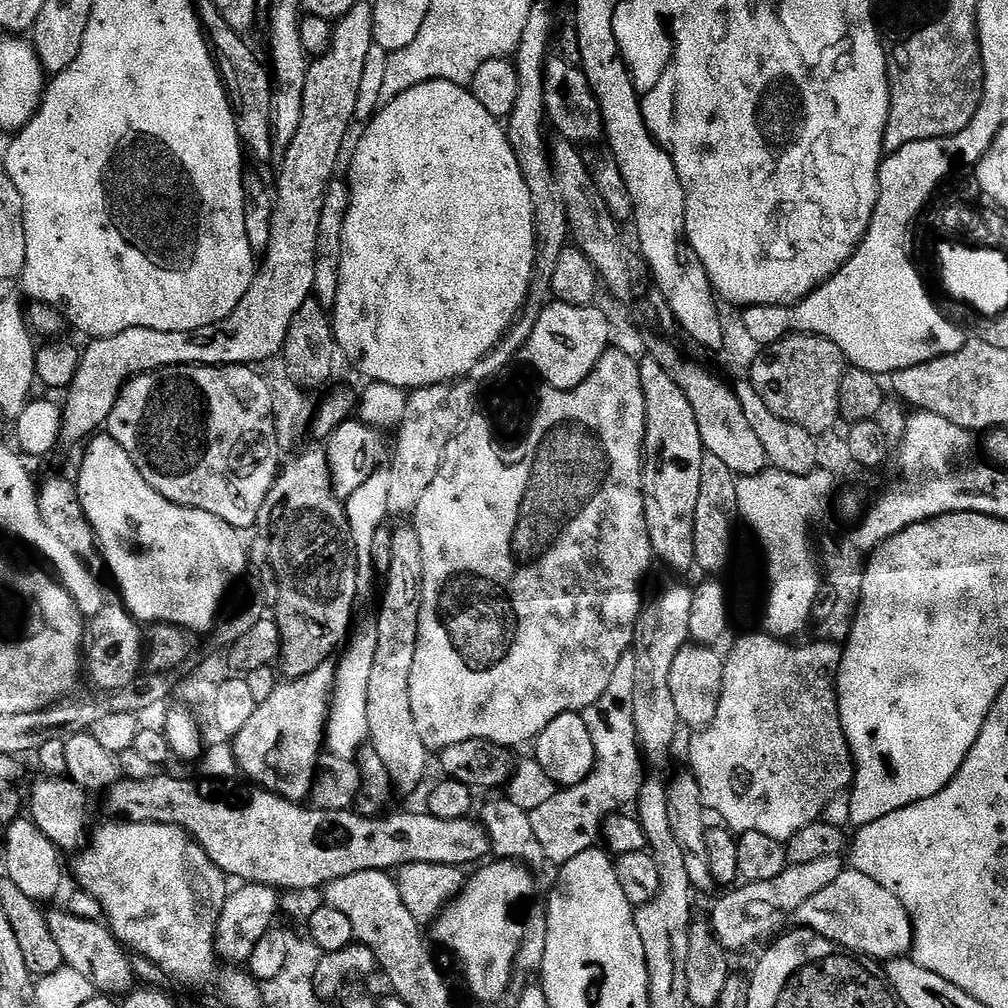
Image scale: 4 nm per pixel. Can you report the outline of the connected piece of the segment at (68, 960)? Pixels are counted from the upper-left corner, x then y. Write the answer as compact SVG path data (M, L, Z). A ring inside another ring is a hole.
M66 910L52 913L49 911L46 917L50 934L54 942L58 942L58 950L62 950L62 958L67 967L90 978L92 985L101 993L111 994L116 998L123 997L137 987L138 981L132 973L132 963L120 941L113 936L111 928L100 920L74 918L74 914Z

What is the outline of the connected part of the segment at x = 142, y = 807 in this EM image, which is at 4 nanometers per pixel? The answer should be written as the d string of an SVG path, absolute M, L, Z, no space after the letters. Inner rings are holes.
M153 774L148 778L141 780L127 780L121 778L107 789L108 795L108 812L109 817L123 818L125 821L134 824L173 824L181 828L183 832L187 832L197 844L204 847L206 853L211 860L215 862L225 877L231 878L236 882L251 882L253 884L265 884L277 890L285 890L289 893L296 893L307 888L323 889L330 882L334 882L338 878L346 878L350 874L358 874L359 872L388 872L389 870L399 870L408 864L455 864L457 866L476 866L481 863L491 853L492 843L488 837L488 831L484 829L483 823L476 818L434 818L428 815L427 811L420 812L396 812L393 816L389 814L381 815L379 818L375 816L361 816L355 810L325 810L315 806L305 806L303 803L286 800L281 796L275 796L274 793L266 791L264 788L255 786L244 786L241 792L228 792L225 796L204 796L204 792L192 780L179 780L176 776L159 776Z

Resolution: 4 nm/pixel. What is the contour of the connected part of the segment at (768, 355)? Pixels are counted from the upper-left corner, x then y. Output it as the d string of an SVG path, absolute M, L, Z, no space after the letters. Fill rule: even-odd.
M793 334L785 336L776 344L769 344L763 349L760 357L752 360L750 383L762 398L762 402L778 418L786 418L786 422L794 422L794 426L802 426L802 430L813 434L828 432L840 420L838 406L838 390L846 371L846 361L842 350L834 342L821 336Z

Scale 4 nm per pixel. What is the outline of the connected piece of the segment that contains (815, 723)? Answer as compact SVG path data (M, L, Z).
M755 630L749 631L749 636L744 636L736 645L733 646L729 652L724 656L724 677L722 678L722 690L720 691L720 701L718 702L718 714L714 714L714 722L708 728L701 728L695 733L696 736L692 740L692 745L688 748L688 760L690 771L696 777L698 786L700 787L700 797L704 799L704 807L709 813L717 812L721 816L723 823L727 825L733 833L741 834L746 831L758 831L761 834L766 834L767 837L776 839L781 842L787 842L790 838L794 838L794 834L798 834L798 830L806 830L806 826L810 826L815 820L821 819L825 815L824 811L828 808L828 803L835 798L836 795L847 793L851 789L852 781L856 775L856 766L852 759L852 748L848 745L846 734L842 730L842 718L840 717L840 707L836 701L836 673L840 670L840 658L842 655L842 648L839 643L821 643L813 642L814 644L796 644L800 642L785 642L782 640L775 640L773 636L765 636L763 632Z

